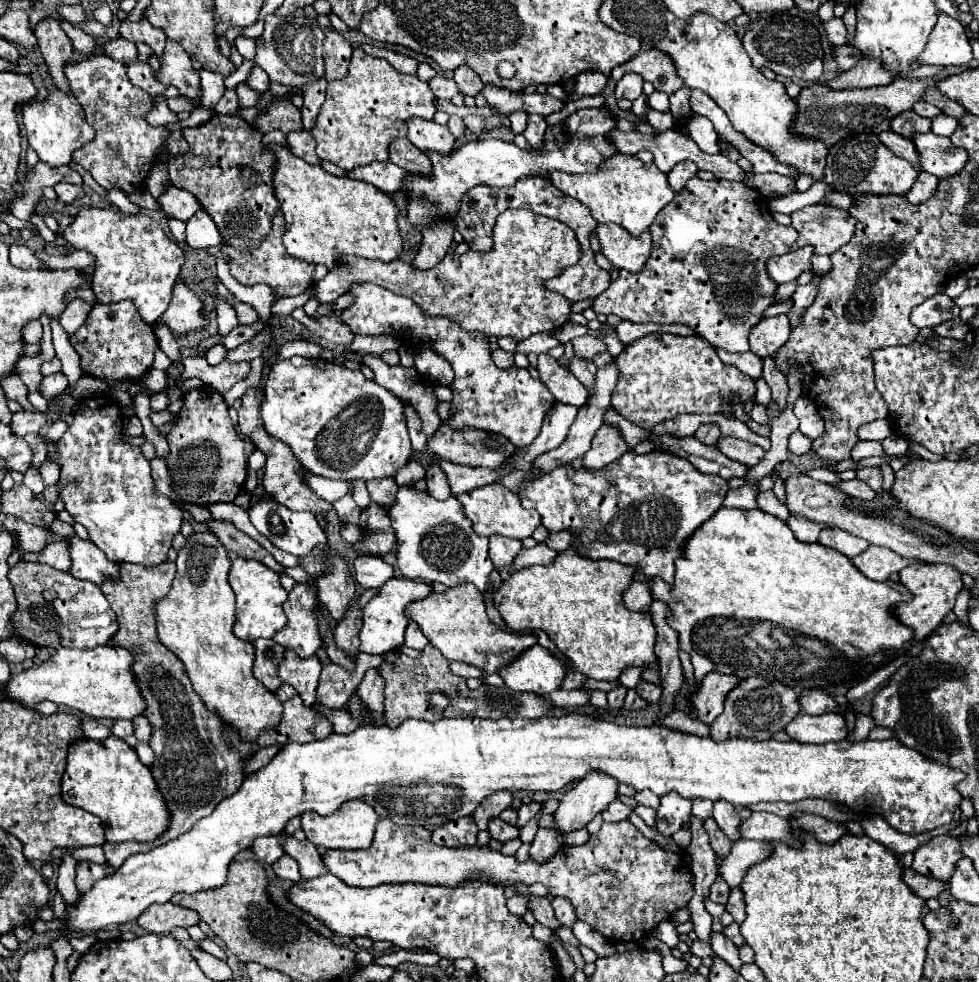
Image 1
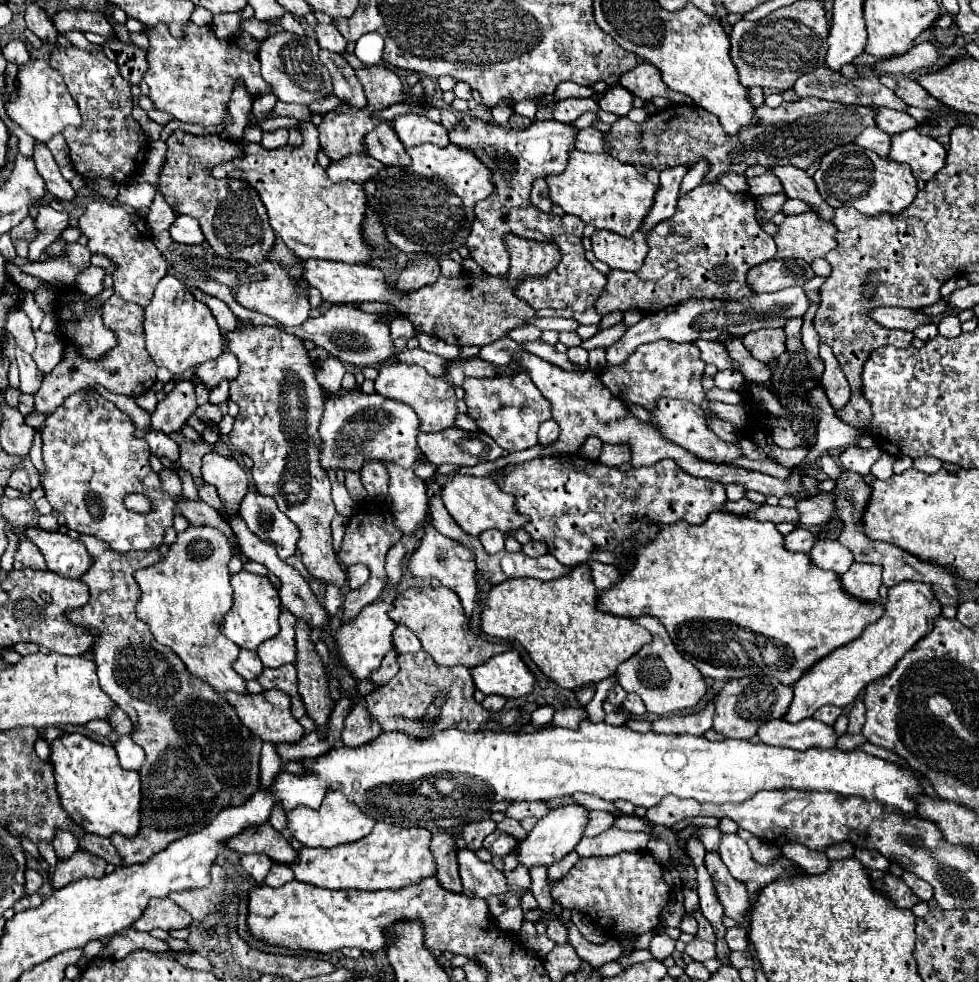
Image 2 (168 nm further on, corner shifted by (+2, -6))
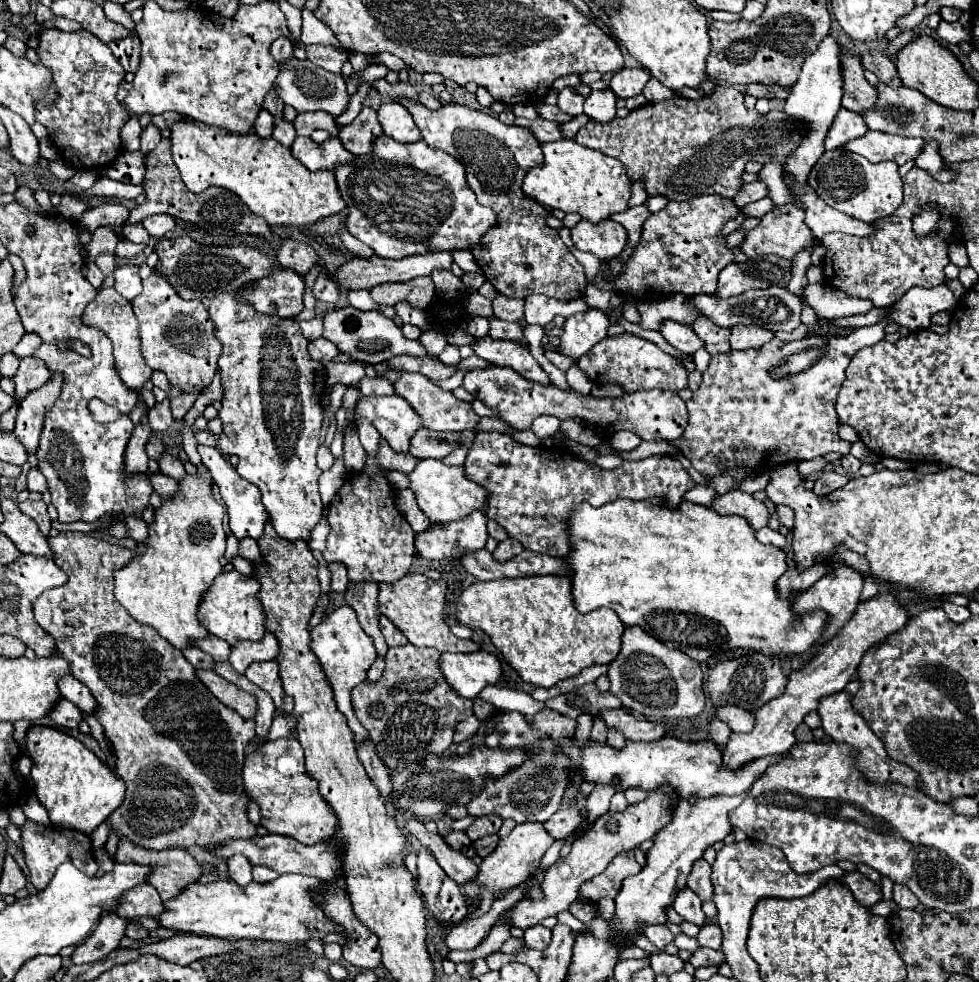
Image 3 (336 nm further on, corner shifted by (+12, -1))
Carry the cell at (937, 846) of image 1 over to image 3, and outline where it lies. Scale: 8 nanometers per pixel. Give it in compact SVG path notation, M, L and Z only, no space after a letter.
M894 884L894 896L892 898L900 908L906 908L906 910L912 910L918 906L918 898L914 898L914 894L910 894L910 890L906 890L906 886Z

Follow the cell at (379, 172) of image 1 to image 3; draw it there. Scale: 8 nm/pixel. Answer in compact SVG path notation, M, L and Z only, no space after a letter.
M296 136L292 144L292 154L312 172L318 170L334 170L336 164L350 164L354 156L342 146L338 138L328 138L322 144L312 142L310 138Z

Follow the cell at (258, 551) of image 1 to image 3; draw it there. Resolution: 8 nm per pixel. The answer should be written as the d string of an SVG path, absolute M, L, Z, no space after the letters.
M150 474L150 482L156 490L156 494L166 500L166 498L172 498L174 492L178 492L178 482L170 476L164 476L164 474Z

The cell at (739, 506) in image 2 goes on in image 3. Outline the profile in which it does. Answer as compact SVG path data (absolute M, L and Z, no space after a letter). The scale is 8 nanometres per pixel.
M696 486L690 492L686 492L686 500L694 502L694 504L702 504L702 506L712 506L714 498L718 494L714 494L714 490L710 490L710 486Z

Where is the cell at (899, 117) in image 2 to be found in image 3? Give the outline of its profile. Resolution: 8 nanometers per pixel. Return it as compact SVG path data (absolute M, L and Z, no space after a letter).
M842 52L842 76L844 76L842 108L858 114L874 110L874 102L878 100L876 96L878 90L866 82L864 68L856 56Z

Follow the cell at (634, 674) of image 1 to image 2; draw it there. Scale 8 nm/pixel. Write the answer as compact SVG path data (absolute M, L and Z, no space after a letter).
M608 677L608 679L604 679L604 681L598 683L594 699L586 705L586 711L588 711L588 717L590 717L592 723L604 721L604 709L602 709L602 705L604 705L604 701L606 701L606 693L608 693L608 689L614 687L614 685L616 685L616 679L614 679L614 677Z

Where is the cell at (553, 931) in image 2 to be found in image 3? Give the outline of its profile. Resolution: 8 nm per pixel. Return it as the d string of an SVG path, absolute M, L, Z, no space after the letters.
M542 924L530 926L524 930L524 942L528 948L534 948L534 950L546 948L550 944L550 938L552 938L552 930L544 928Z

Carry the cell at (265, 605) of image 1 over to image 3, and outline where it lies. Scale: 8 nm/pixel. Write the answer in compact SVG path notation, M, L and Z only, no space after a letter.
M236 570L222 572L212 588L206 592L200 610L198 620L200 624L218 638L224 638L230 644L236 644L238 640L260 640L266 634L266 614L262 608L262 602L258 598L260 582L256 578L244 576Z

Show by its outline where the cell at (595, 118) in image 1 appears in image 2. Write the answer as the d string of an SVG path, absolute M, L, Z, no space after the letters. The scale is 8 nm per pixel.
M464 117L454 129L448 131L450 143L460 149L472 151L490 169L494 183L494 191L474 207L476 219L468 237L470 257L488 275L504 277L510 271L510 253L502 245L502 239L508 233L524 239L556 243L560 247L562 259L548 275L530 279L526 277L524 283L518 283L514 287L516 297L526 301L536 311L544 307L586 311L596 303L596 299L600 297L600 289L604 289L606 283L606 277L584 257L584 247L580 241L584 223L580 223L580 219L576 219L574 215L558 217L554 213L542 213L530 201L530 189L534 179L558 175L564 171L568 163L568 153L572 151L572 135L576 135L576 129L554 119L534 121L530 127L516 131L508 125L492 125L476 117Z

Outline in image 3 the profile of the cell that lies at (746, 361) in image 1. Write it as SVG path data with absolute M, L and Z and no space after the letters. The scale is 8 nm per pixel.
M672 320L664 322L660 332L674 348L678 348L684 354L694 354L696 350L704 348L704 342L698 338L698 334L694 334L692 328L682 326L678 322L672 322Z

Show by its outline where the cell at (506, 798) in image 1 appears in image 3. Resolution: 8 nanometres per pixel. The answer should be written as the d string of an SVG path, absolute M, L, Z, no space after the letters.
M450 830L450 832L444 836L444 840L446 840L452 848L456 848L456 850L462 850L462 848L466 848L466 846L472 844L470 838L466 838L466 830Z

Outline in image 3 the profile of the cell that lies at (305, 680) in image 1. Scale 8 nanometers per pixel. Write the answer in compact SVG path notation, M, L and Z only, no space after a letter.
M276 660L256 662L256 664L248 666L246 678L252 684L256 684L258 688L266 690L272 696L272 700L274 700L274 704L276 704L278 710L282 710L286 714L290 714L294 710L292 698L282 688L282 680L280 680L280 674L278 674L278 662Z

